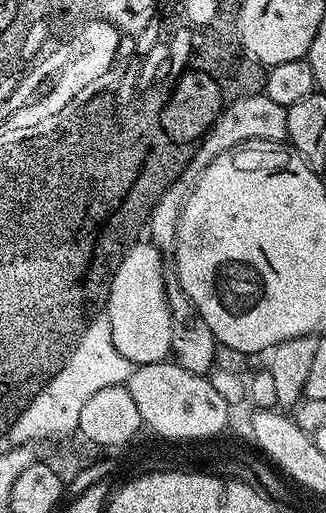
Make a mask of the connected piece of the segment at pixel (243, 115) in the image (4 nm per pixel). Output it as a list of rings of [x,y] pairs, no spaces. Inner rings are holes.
[[[249,91],[246,99],[235,101],[226,106],[226,109],[217,117],[217,121],[209,132],[201,138],[199,144],[190,152],[185,169],[175,179],[175,183],[169,185],[169,190],[157,202],[151,218],[152,224],[172,226],[181,211],[181,203],[185,201],[197,177],[211,164],[216,157],[223,155],[223,151],[233,149],[244,141],[285,141],[287,138],[287,108],[275,103],[264,91]]]

